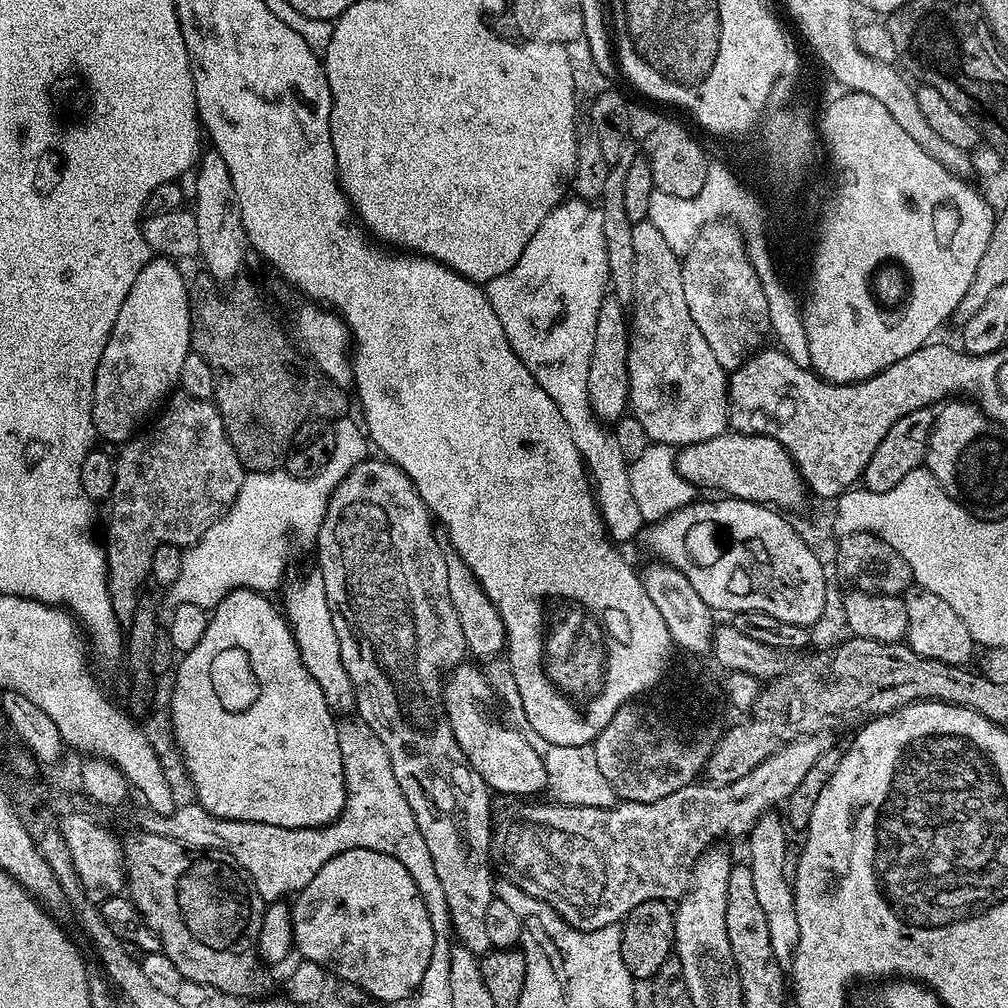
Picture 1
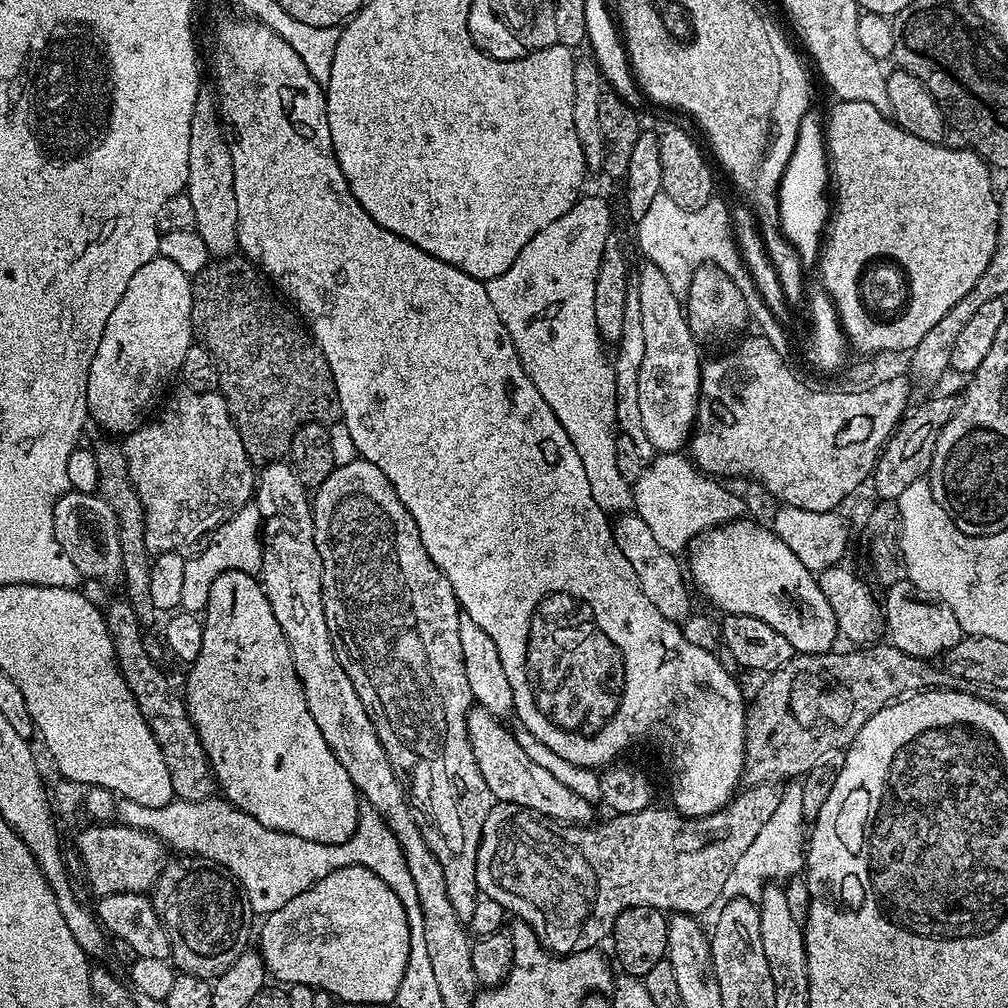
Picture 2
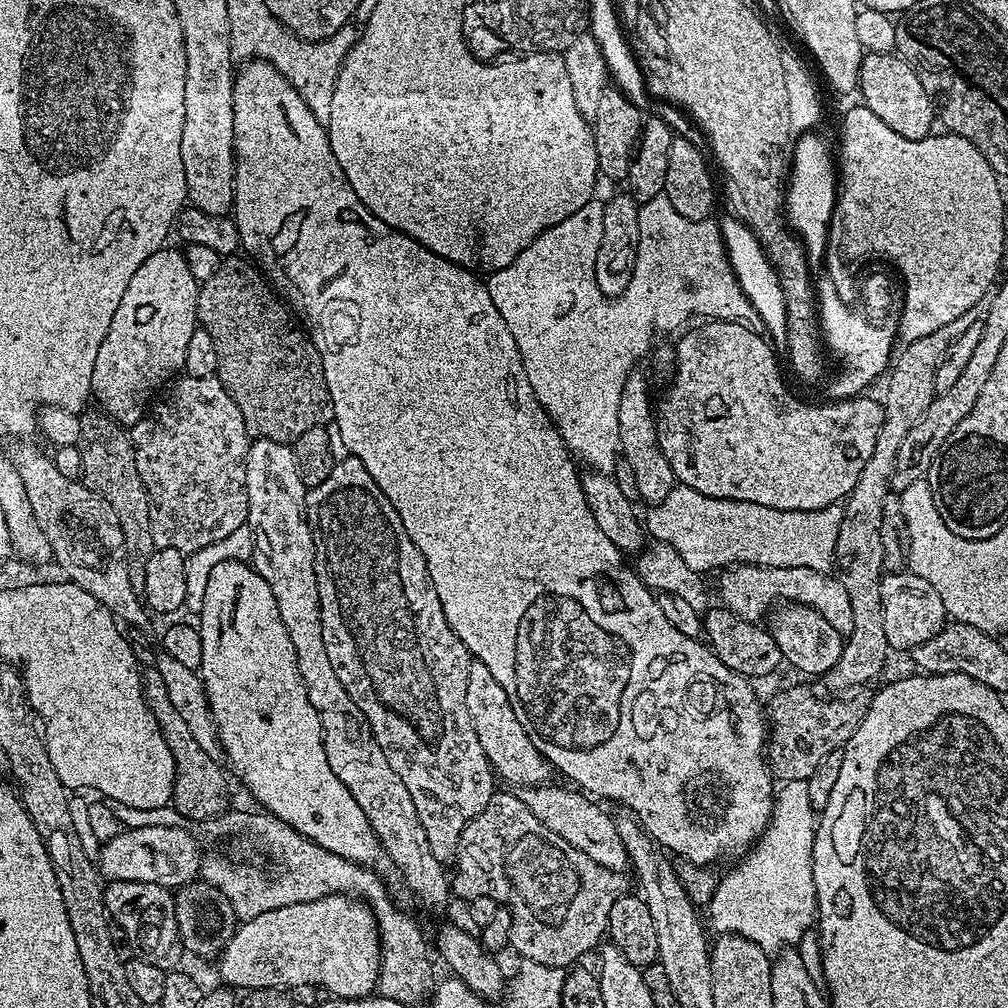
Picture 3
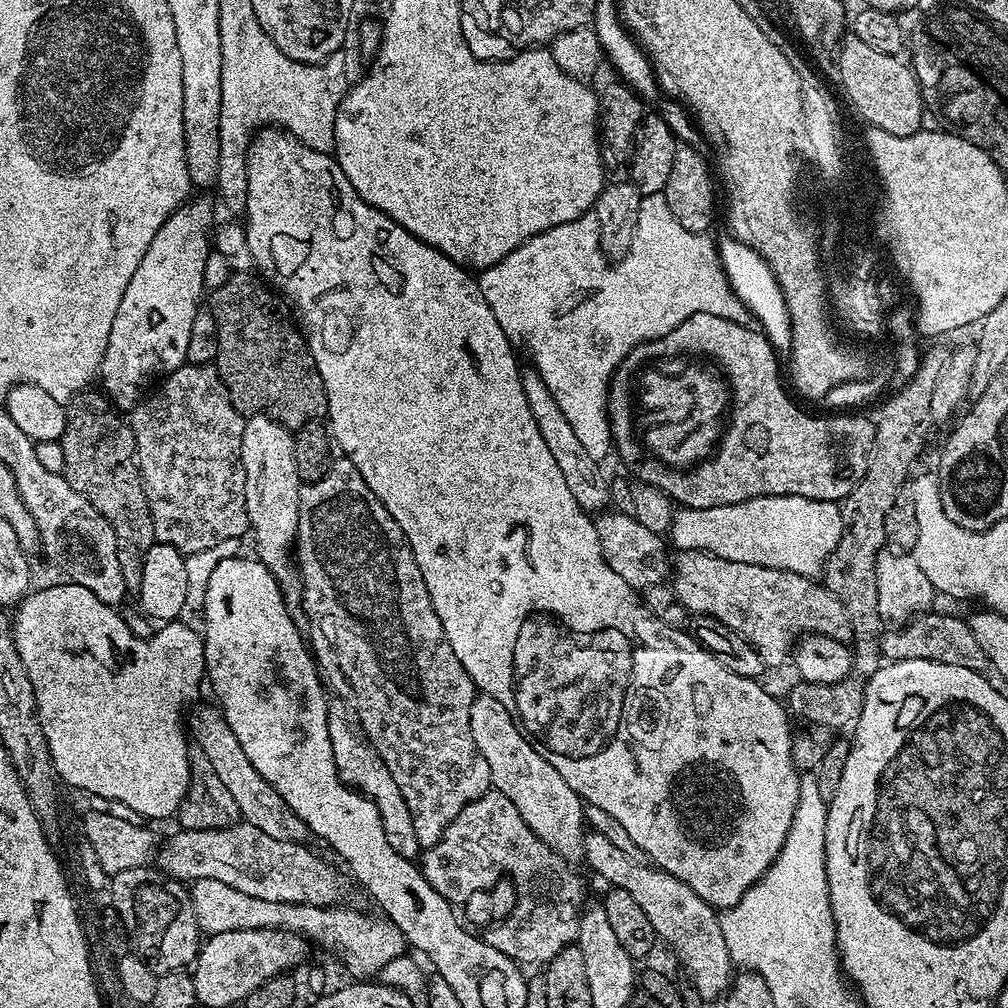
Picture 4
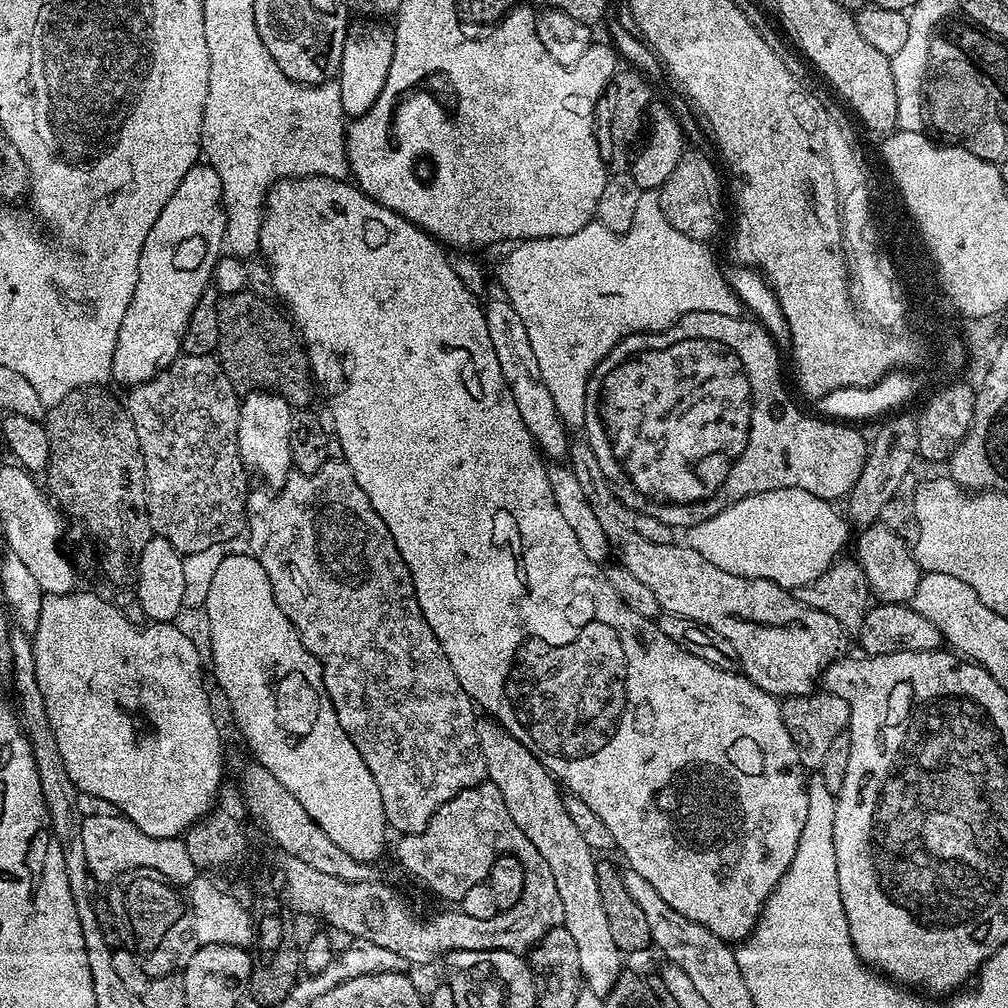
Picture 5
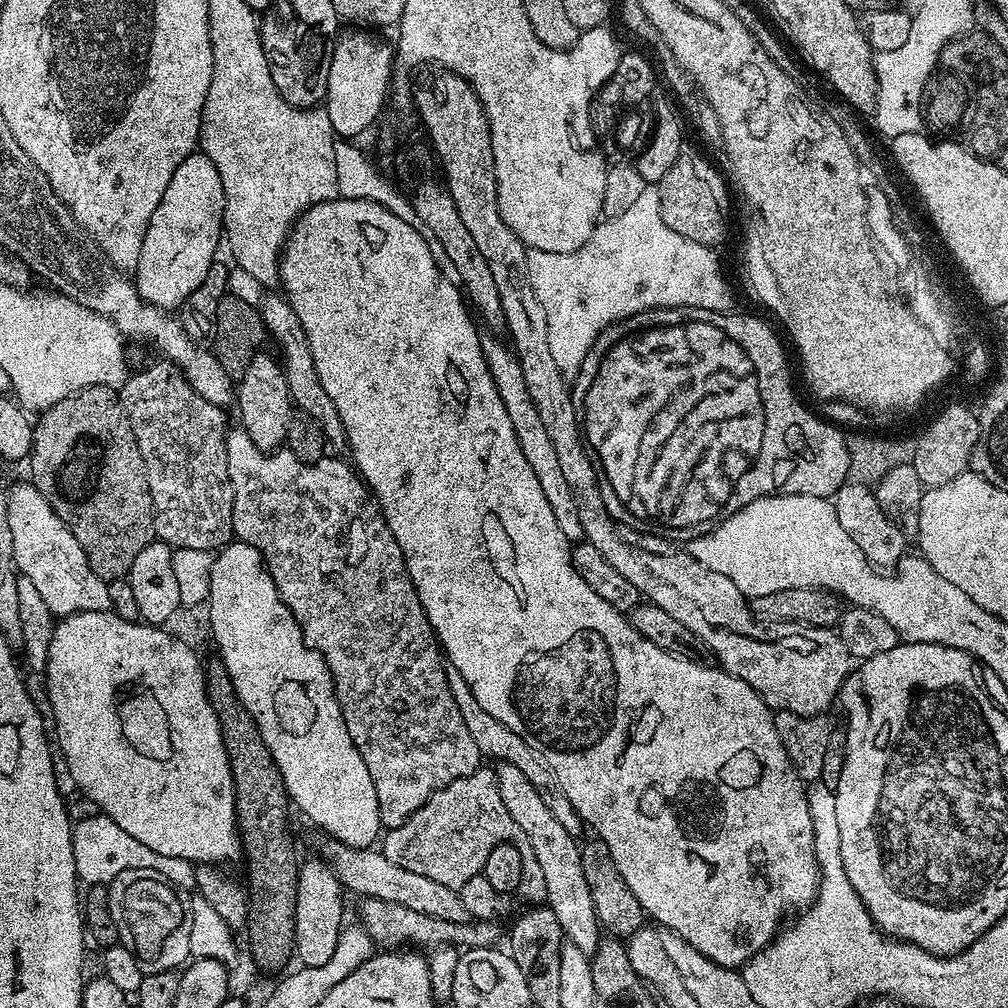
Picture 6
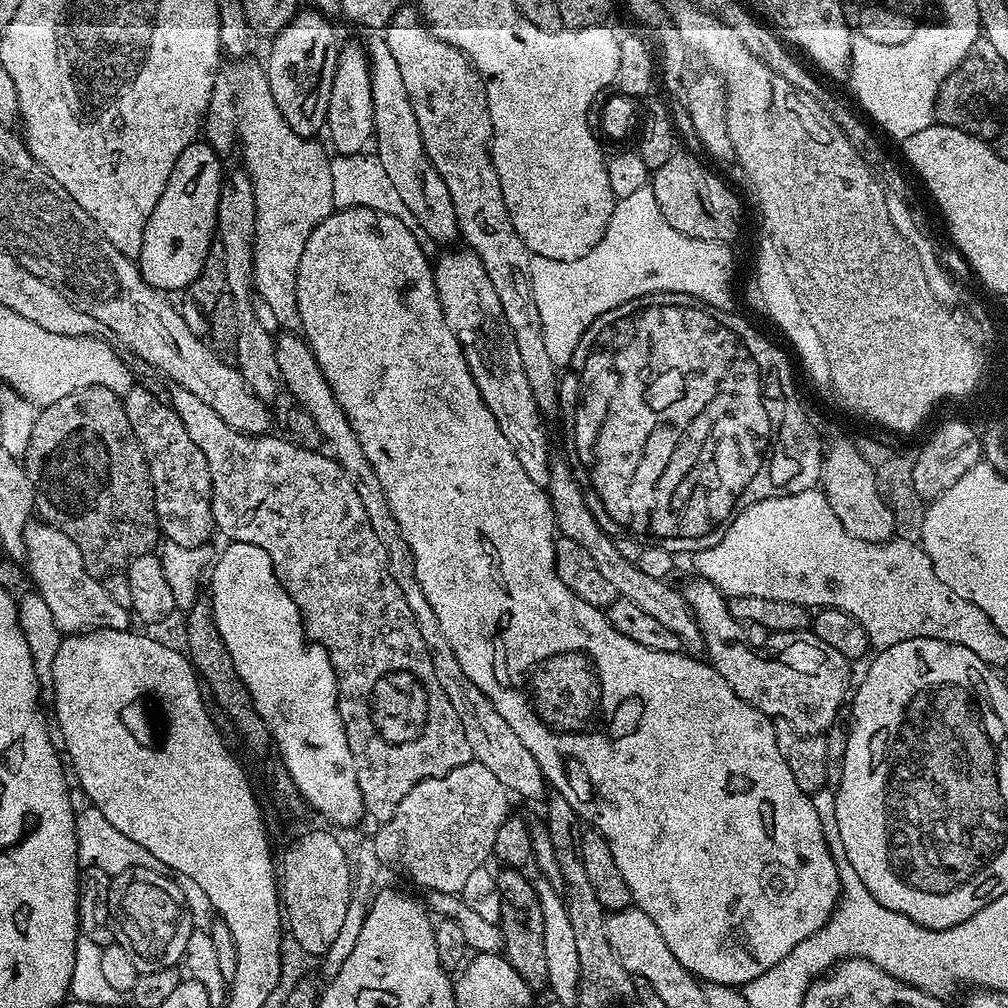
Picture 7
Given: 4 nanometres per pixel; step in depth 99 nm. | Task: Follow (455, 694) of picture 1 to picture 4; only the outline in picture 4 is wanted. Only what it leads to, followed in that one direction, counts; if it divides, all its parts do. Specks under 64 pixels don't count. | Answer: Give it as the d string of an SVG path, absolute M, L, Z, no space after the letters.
M589 831L585 835L583 861L605 880L605 885L626 890L626 894L630 894L630 898L642 906L657 937L663 943L665 940L672 947L673 954L680 959L681 966L688 974L688 982L696 989L701 1001L715 1002L728 991L734 965L730 950L726 950L726 938L722 938L717 909L698 898L698 894L694 894L686 882L674 878L669 872L661 872L643 859L626 854L626 850L598 832Z

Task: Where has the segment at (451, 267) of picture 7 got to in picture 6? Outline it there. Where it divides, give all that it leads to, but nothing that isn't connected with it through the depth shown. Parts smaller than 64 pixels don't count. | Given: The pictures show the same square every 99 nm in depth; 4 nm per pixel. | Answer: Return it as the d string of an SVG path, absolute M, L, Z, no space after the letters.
M484 334L480 338L482 354L494 378L494 386L498 386L498 398L502 398L502 406L506 406L506 414L510 414L514 434L518 434L518 446L522 446L522 455L526 457L526 462L530 462L530 470L534 470L538 478L538 486L542 486L542 494L546 494L546 502L550 502L550 510L554 510L554 519L558 521L562 534L566 534L570 542L583 541L584 531L582 522L578 522L578 510L574 506L574 498L566 486L566 477L562 474L558 463L558 453L554 451L554 445L550 443L550 437L542 427L542 418L538 415L538 410L534 410L534 402L530 402L530 390L526 390L526 378L522 378L522 366L512 348L496 337L499 335L488 335L492 336Z

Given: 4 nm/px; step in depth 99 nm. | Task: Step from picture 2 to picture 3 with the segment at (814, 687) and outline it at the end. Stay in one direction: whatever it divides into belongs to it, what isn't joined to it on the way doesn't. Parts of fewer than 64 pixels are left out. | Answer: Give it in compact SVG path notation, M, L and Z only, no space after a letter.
M788 688L785 692L780 692L772 700L772 709L769 707L766 712L766 720L770 725L770 735L766 740L766 755L768 766L772 770L773 777L777 781L786 780L806 780L826 758L826 754L843 749L848 743L848 739L854 734L854 730L860 725L862 708L859 708L848 698L828 698L823 700L820 696L815 696L808 688Z

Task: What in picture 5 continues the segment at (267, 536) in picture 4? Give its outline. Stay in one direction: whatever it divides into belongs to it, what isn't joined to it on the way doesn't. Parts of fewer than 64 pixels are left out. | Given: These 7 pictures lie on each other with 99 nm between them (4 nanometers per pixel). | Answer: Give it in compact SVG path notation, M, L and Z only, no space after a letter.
M250 392L241 399L238 418L238 450L245 469L253 477L261 476L269 489L279 490L293 471L290 458L290 418L293 405L276 392Z

